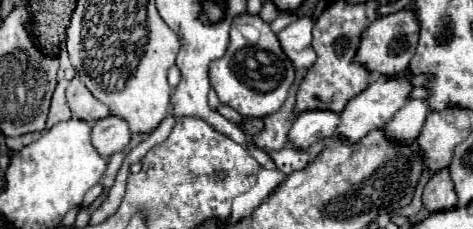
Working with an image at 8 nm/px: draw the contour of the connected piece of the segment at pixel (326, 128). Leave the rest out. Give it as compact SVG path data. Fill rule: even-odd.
M331 110L301 112L289 130L289 140L295 144L295 148L311 150L313 144L335 134L339 126L339 118L341 116Z

